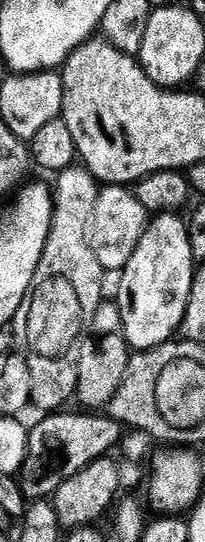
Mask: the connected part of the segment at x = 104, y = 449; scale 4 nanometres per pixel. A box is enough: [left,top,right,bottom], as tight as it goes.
[17,411,124,502]

